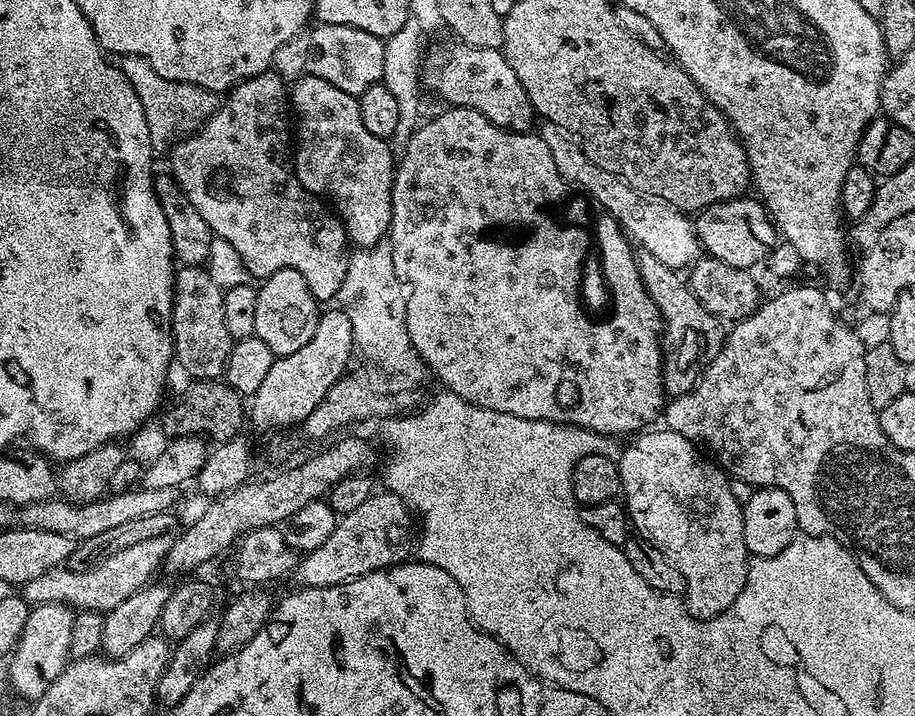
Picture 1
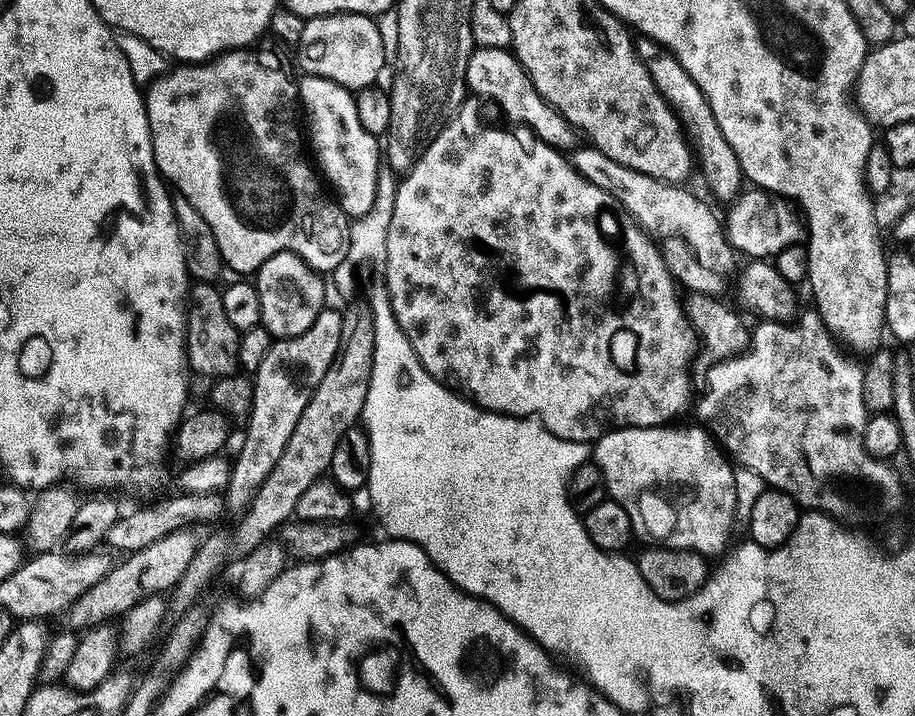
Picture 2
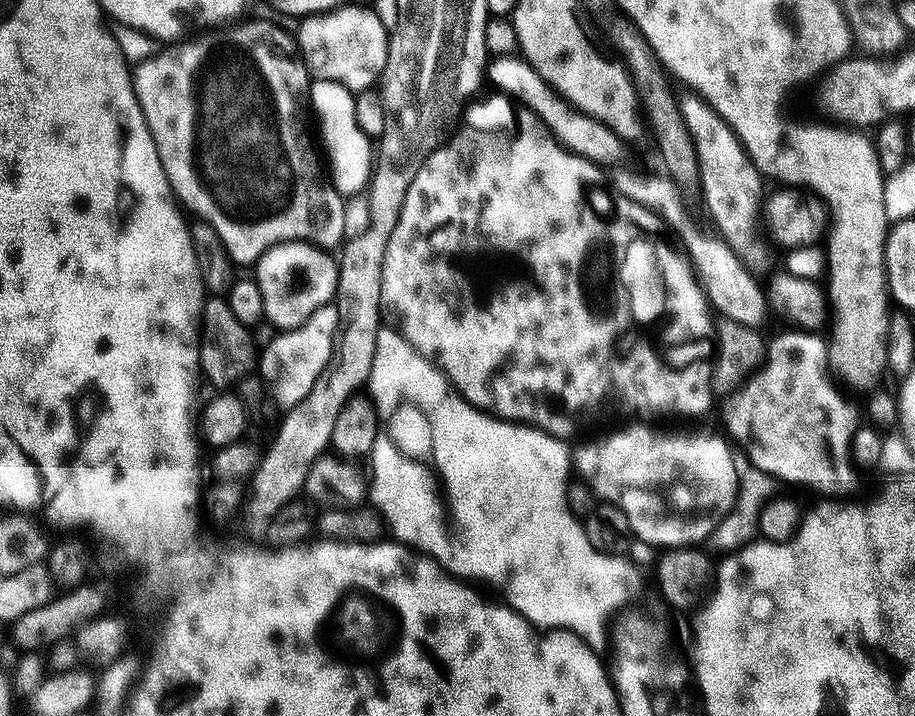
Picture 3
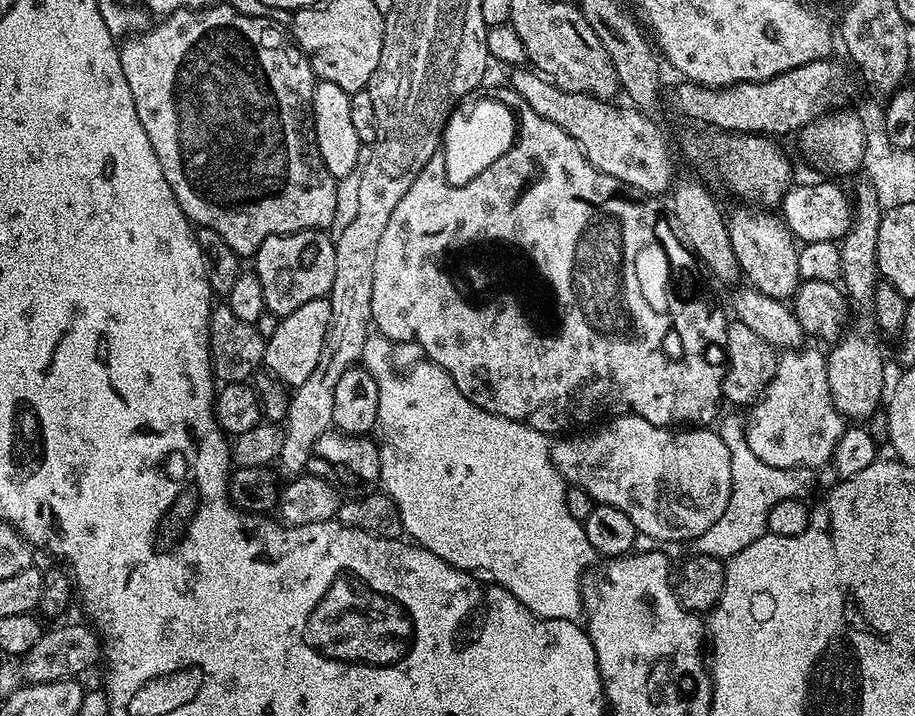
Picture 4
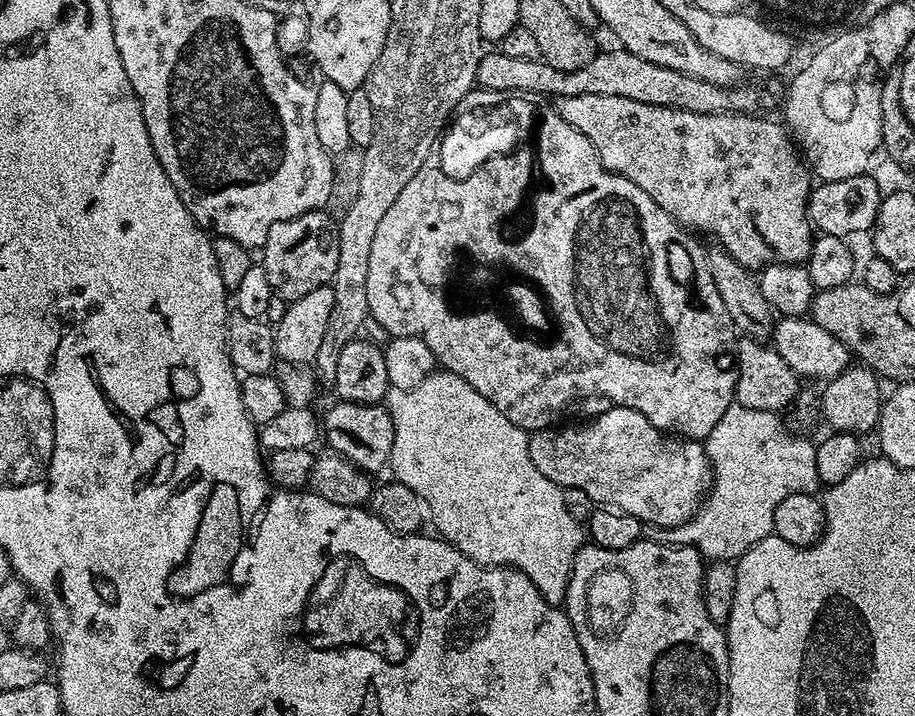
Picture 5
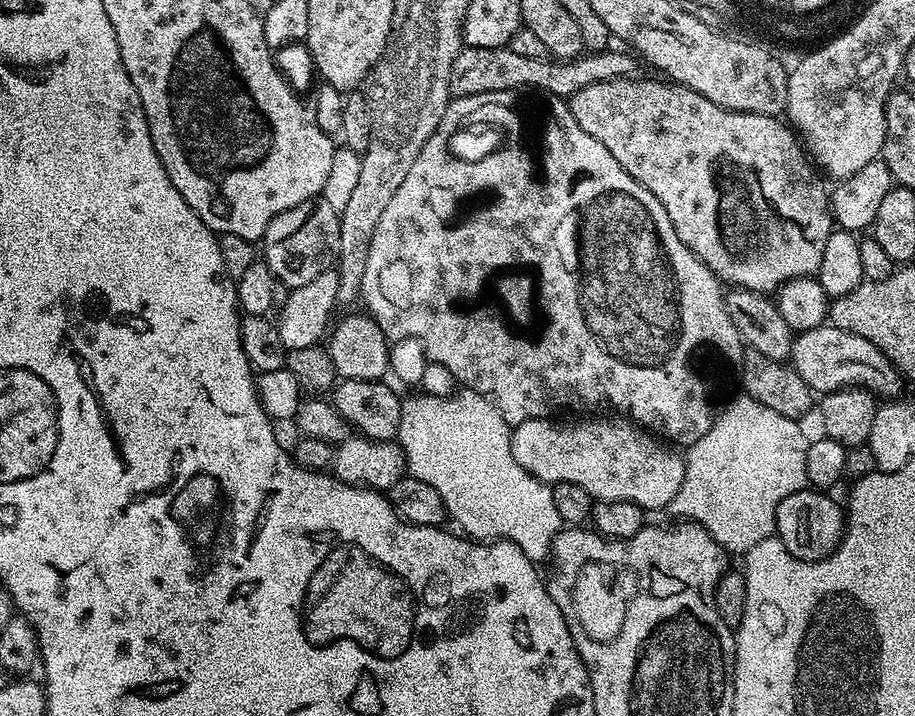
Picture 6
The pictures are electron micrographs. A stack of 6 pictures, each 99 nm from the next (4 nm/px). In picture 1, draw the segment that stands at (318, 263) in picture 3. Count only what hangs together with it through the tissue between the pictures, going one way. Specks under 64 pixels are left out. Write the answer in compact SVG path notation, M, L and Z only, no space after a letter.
M294 269L278 270L263 277L261 284L264 285L256 288L258 307L254 314L255 336L270 346L273 357L294 354L294 350L306 346L306 342L310 342L310 337L314 335L314 330L318 330L321 305L310 292L310 287L306 286L306 279Z

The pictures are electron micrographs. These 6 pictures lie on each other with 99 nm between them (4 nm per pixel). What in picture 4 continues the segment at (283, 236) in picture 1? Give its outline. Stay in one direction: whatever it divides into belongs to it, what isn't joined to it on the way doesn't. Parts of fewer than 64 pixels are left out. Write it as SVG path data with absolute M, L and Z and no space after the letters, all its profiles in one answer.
M227 2L215 4L206 8L180 8L163 17L157 28L149 27L140 34L145 36L137 35L132 38L137 40L129 39L129 44L123 45L120 61L122 74L126 74L126 82L130 82L130 94L134 94L134 106L146 130L146 138L150 138L154 146L154 154L158 154L158 162L166 174L166 182L170 182L170 190L174 190L174 198L179 202L184 215L193 225L218 229L237 256L252 258L267 236L275 236L281 232L301 232L307 228L331 229L336 209L337 177L326 170L322 154L318 150L316 129L312 127L312 95L318 81L308 59L302 58L289 33L276 21L266 17L247 17L246 14L236 12Z

